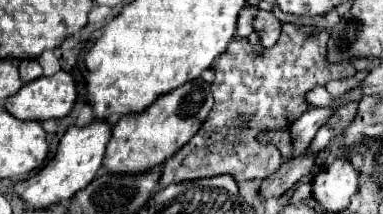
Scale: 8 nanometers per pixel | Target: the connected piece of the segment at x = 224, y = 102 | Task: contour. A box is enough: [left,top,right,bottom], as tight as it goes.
[159,25,355,189]

